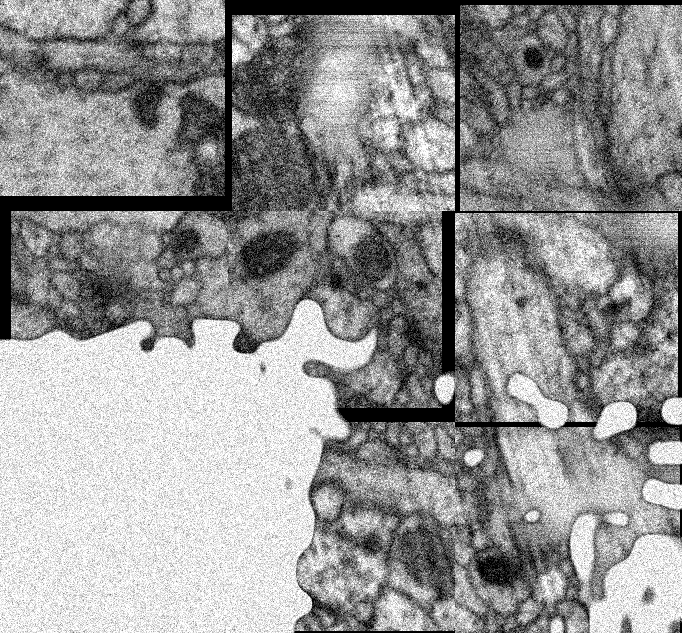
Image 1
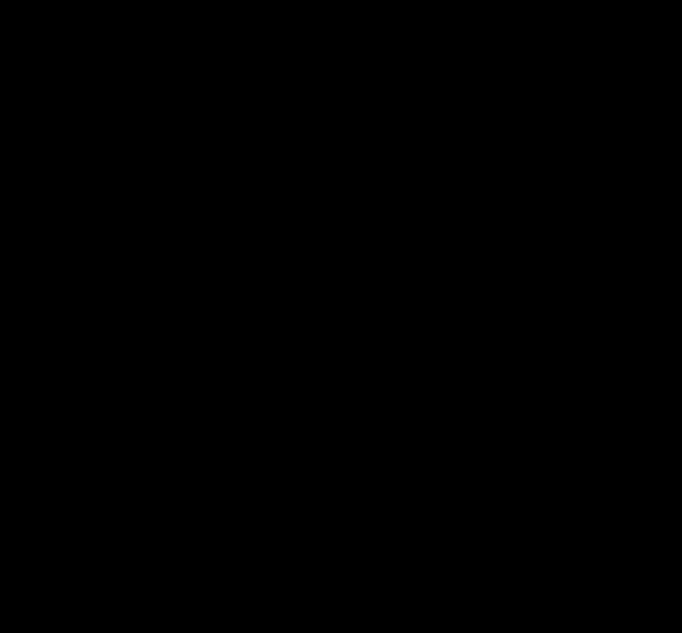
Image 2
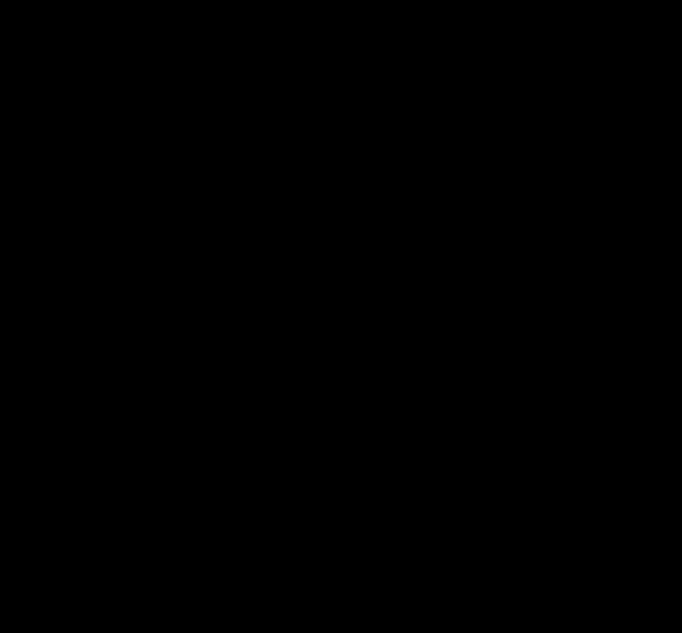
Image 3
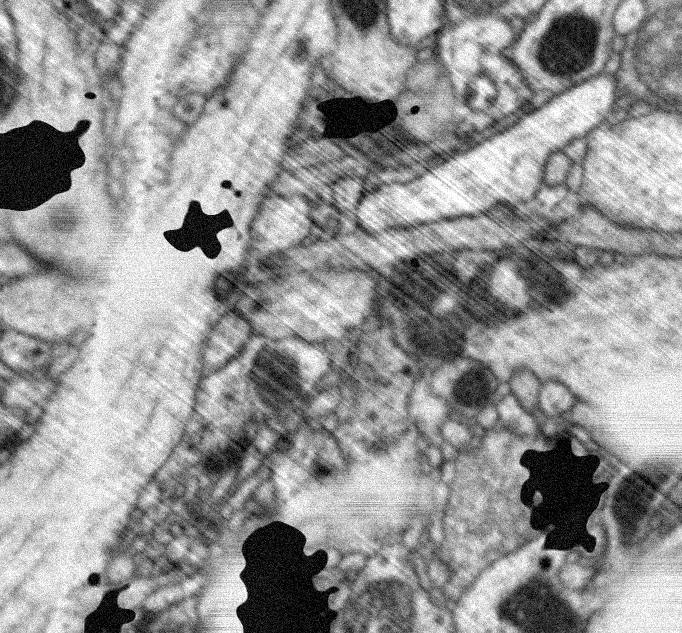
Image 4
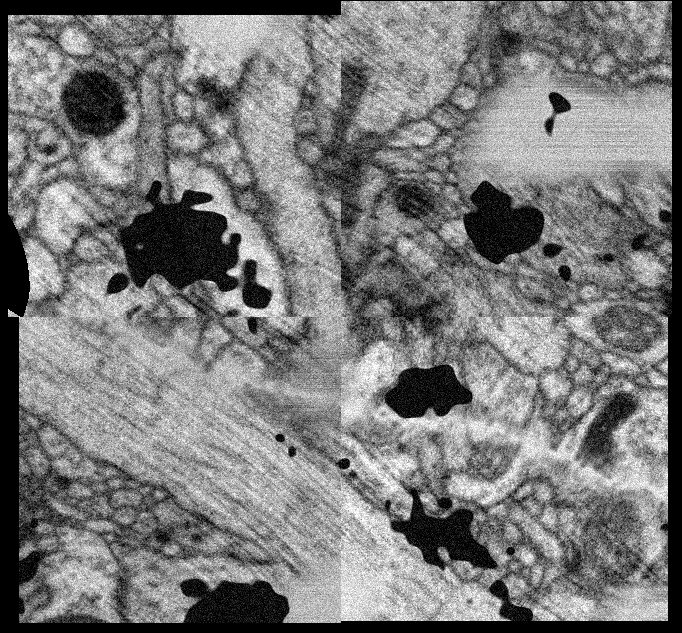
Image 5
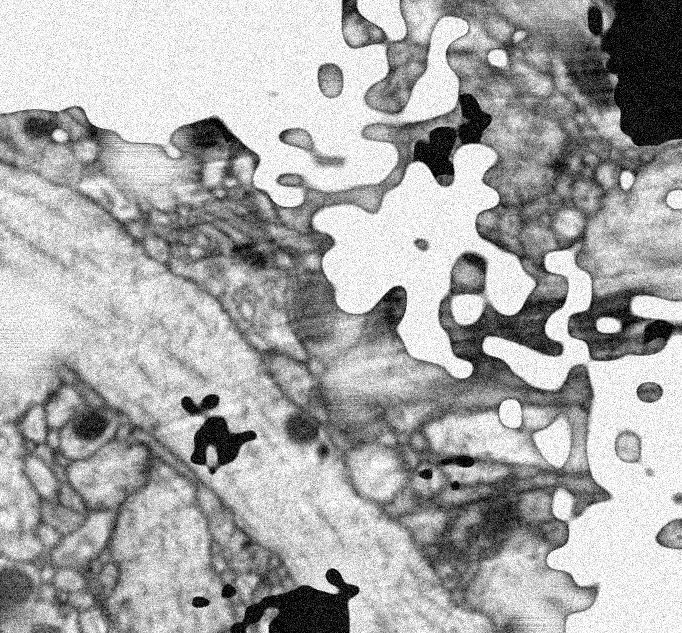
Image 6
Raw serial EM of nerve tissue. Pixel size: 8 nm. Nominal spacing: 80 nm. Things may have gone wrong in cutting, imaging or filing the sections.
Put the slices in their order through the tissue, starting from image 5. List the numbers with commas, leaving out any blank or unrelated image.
5, 6, 4, 1

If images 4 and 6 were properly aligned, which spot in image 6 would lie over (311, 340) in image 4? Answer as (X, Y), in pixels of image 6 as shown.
(353, 340)

